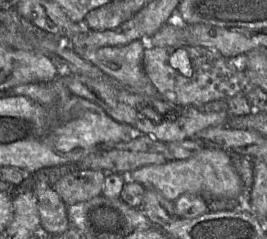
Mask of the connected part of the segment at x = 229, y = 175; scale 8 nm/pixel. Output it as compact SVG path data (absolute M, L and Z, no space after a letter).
M204 147L185 160L172 160L164 164L140 167L130 172L127 179L156 190L172 202L185 193L201 195L210 193L217 197L235 199L242 191L242 180L232 164L230 154L221 148L213 147Z

